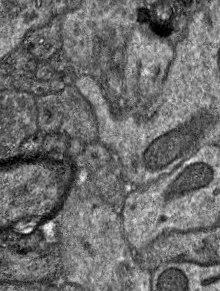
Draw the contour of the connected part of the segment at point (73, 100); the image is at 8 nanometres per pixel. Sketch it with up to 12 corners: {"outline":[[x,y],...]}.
{"outline":[[74,85],[35,96],[37,125],[85,144],[98,140]]}

